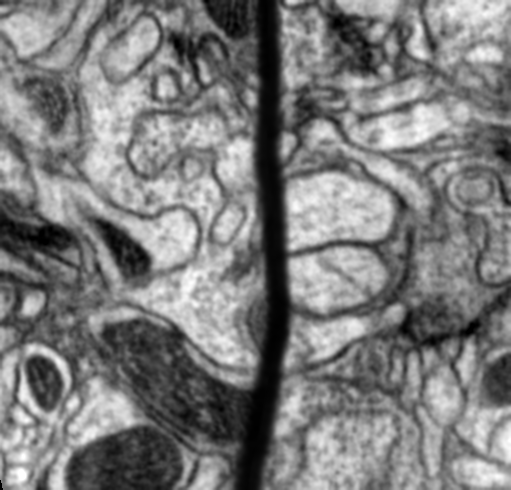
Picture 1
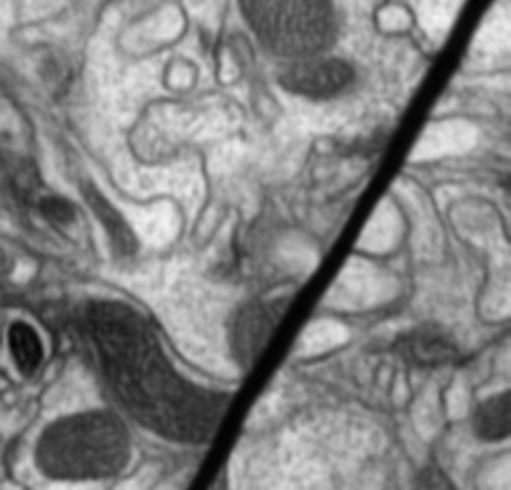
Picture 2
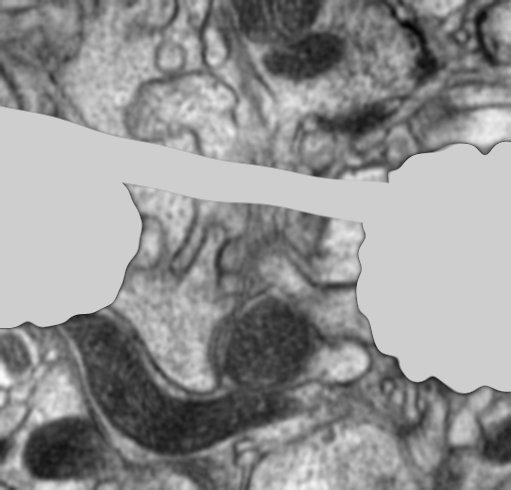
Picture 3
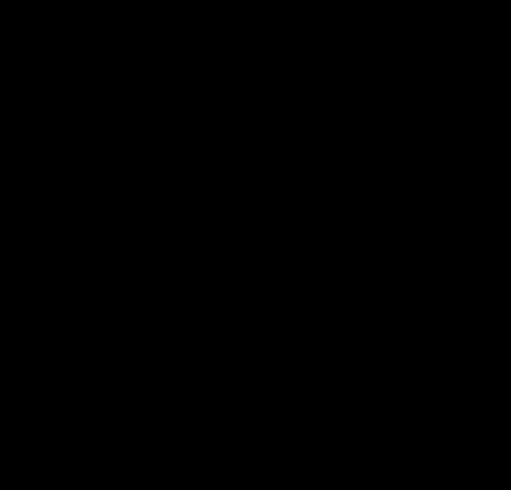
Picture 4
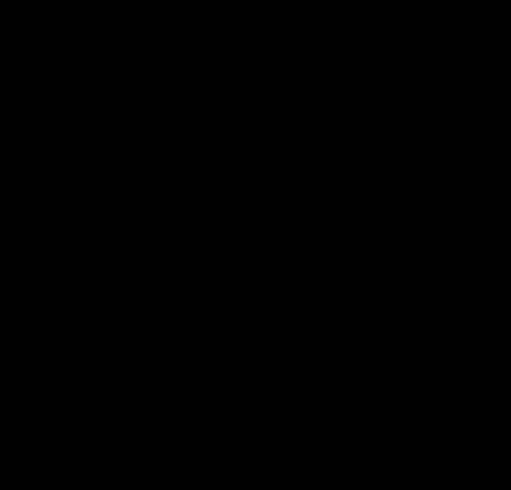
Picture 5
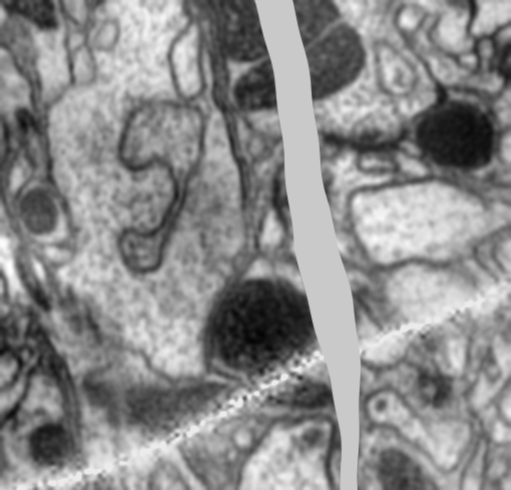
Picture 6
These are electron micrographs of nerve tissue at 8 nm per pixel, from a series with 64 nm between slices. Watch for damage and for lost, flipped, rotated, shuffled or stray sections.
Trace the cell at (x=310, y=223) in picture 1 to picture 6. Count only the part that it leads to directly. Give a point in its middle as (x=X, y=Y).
(x=433, y=220)

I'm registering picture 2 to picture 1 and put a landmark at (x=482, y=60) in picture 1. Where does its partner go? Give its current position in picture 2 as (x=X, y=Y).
(x=499, y=89)

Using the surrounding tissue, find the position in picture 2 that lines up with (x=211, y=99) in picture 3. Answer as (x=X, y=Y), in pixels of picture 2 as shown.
(x=222, y=119)

